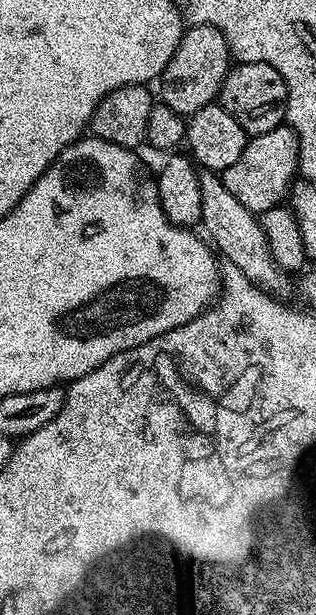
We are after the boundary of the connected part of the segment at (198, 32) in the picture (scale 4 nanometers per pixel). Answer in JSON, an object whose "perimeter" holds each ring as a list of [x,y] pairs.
{"perimeter":[[[187,25],[176,52],[172,52],[172,60],[168,60],[162,77],[156,82],[156,86],[162,89],[161,105],[183,116],[200,112],[200,108],[211,105],[217,99],[214,97],[222,94],[222,85],[226,83],[226,73],[231,65],[228,40],[224,40],[224,32],[220,32],[220,28]]]}

